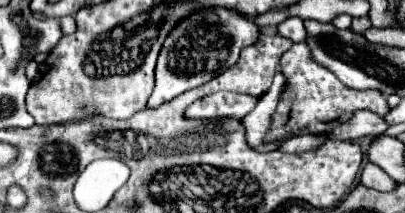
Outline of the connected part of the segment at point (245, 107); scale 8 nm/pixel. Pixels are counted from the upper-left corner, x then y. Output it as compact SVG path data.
M214 92L188 106L186 116L192 118L244 118L256 106L256 96L238 92Z

